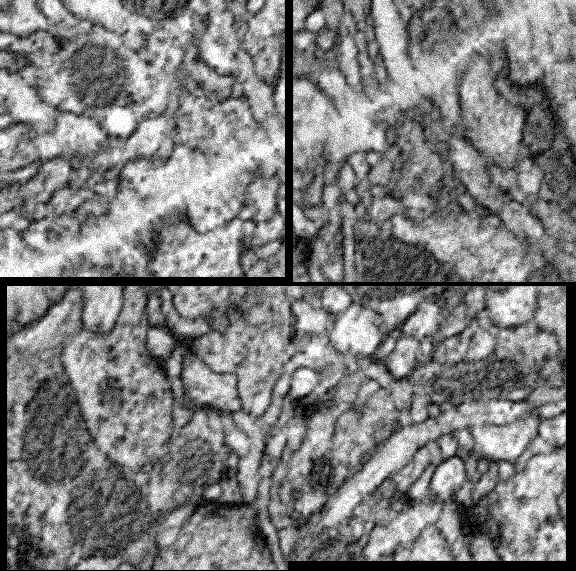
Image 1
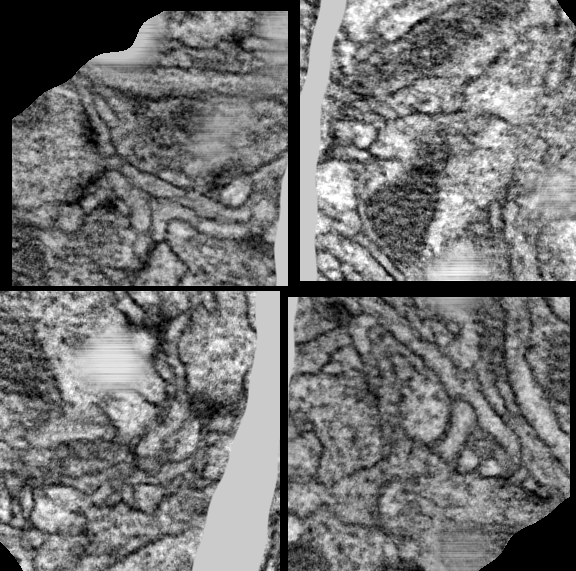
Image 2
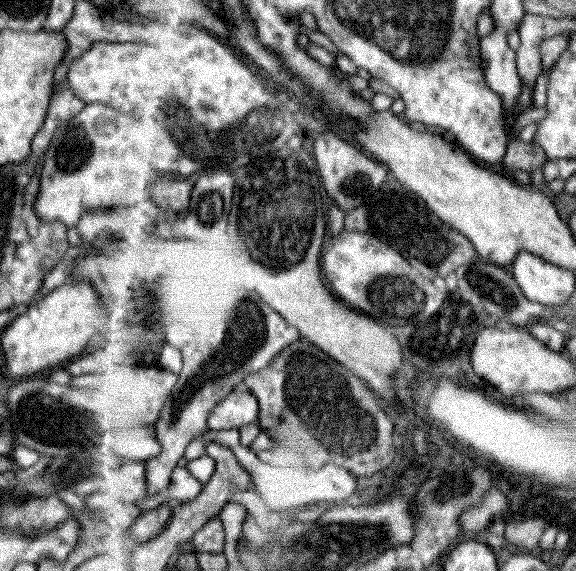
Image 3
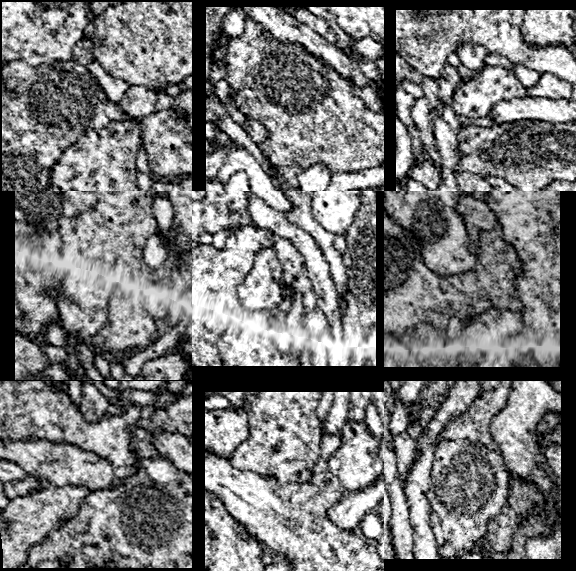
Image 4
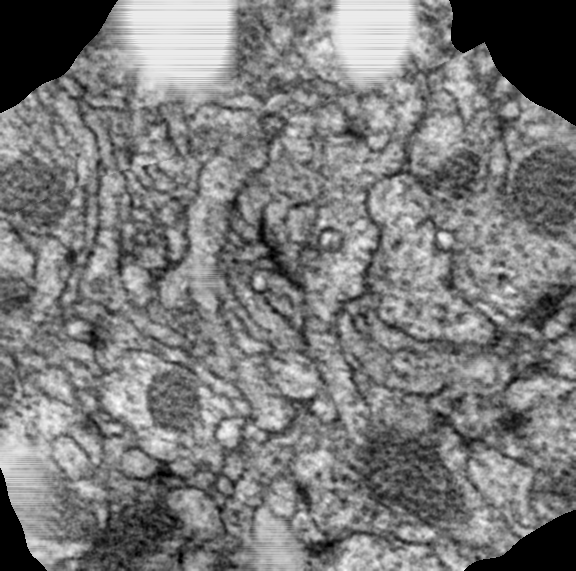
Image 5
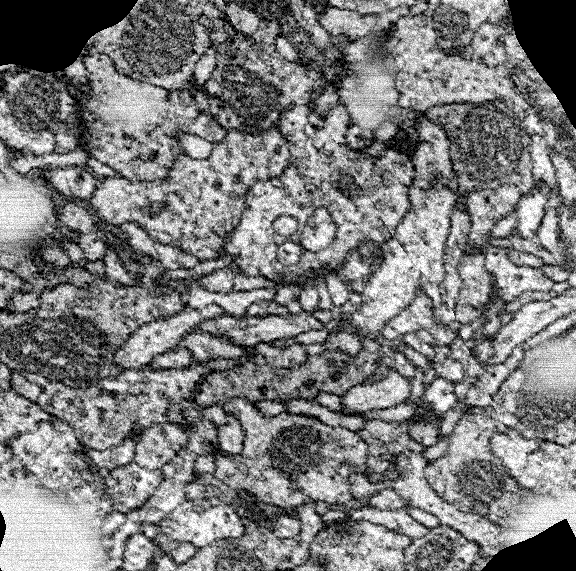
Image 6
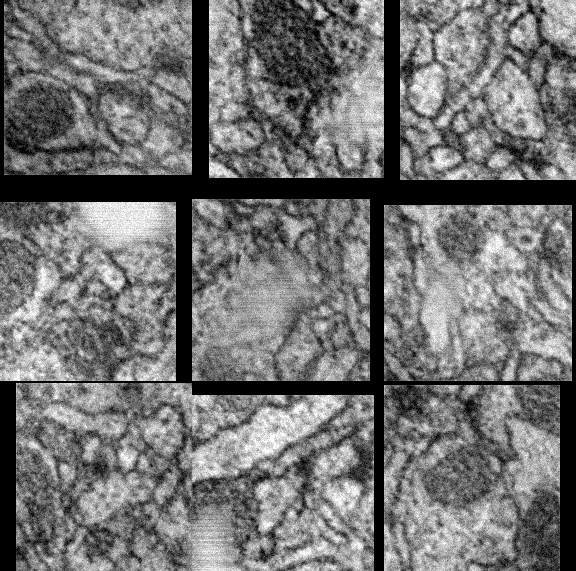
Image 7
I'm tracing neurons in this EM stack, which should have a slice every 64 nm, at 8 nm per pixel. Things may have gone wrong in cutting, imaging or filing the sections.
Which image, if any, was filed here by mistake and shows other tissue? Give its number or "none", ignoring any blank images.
3

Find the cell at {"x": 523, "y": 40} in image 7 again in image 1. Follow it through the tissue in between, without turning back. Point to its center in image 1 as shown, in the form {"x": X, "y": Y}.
{"x": 482, "y": 488}

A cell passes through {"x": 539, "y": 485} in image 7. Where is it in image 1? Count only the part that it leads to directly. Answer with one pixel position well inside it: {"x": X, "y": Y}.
{"x": 496, "y": 128}

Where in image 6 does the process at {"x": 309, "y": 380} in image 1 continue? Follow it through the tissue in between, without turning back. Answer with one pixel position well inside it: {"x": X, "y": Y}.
{"x": 178, "y": 358}

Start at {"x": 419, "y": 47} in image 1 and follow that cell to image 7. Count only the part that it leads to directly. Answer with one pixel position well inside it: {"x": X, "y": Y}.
{"x": 456, "y": 509}

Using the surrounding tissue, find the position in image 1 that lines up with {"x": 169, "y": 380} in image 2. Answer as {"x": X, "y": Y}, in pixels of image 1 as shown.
{"x": 151, "y": 294}

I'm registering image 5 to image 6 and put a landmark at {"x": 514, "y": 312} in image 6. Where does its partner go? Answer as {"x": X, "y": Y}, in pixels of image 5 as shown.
{"x": 100, "y": 156}

